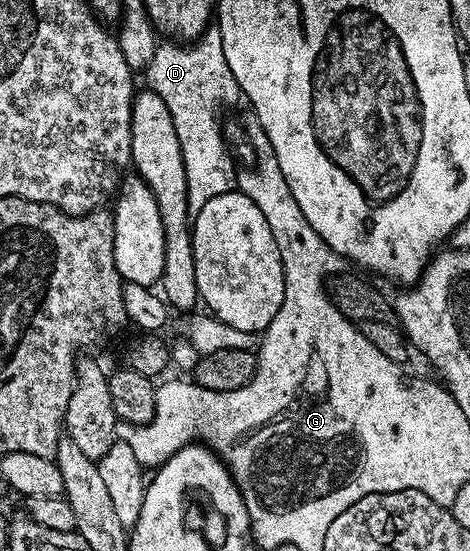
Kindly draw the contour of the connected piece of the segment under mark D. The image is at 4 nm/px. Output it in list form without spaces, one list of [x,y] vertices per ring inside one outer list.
[[[218,23],[208,24],[202,37],[190,46],[180,46],[175,42],[160,43],[145,70],[145,76],[151,83],[148,84],[150,91],[156,92],[161,102],[169,106],[169,114],[177,130],[177,142],[181,142],[188,212],[199,212],[201,206],[217,198],[217,194],[236,191],[237,161],[225,139],[225,124],[219,121],[219,111],[226,104],[240,99],[241,93],[237,78],[233,78],[233,70],[229,70],[229,62],[225,62]]]

